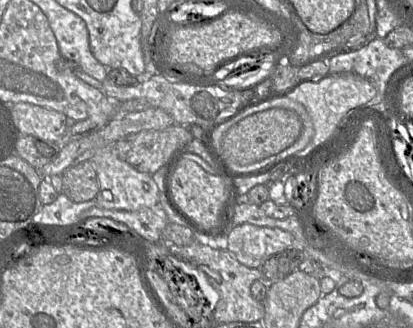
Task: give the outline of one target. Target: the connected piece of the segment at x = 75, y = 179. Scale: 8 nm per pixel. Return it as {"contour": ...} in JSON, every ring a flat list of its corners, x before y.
{"contour":[[92,160,67,168,61,175,63,193,74,202,96,198,99,182]]}

